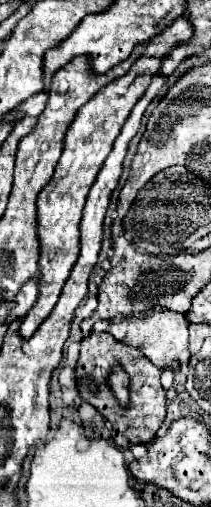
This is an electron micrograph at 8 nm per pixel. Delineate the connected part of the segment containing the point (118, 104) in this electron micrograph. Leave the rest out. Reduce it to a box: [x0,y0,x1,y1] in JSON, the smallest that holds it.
[20,16,194,338]

